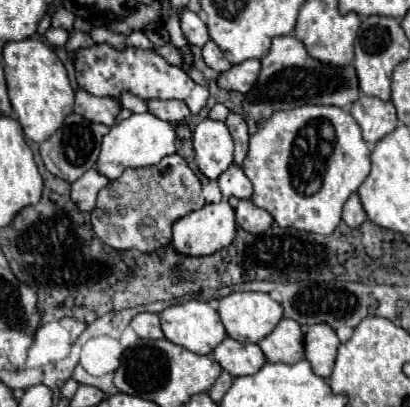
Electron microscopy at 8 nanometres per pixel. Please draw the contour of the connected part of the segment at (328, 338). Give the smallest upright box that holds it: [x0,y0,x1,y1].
[305,324,339,378]

